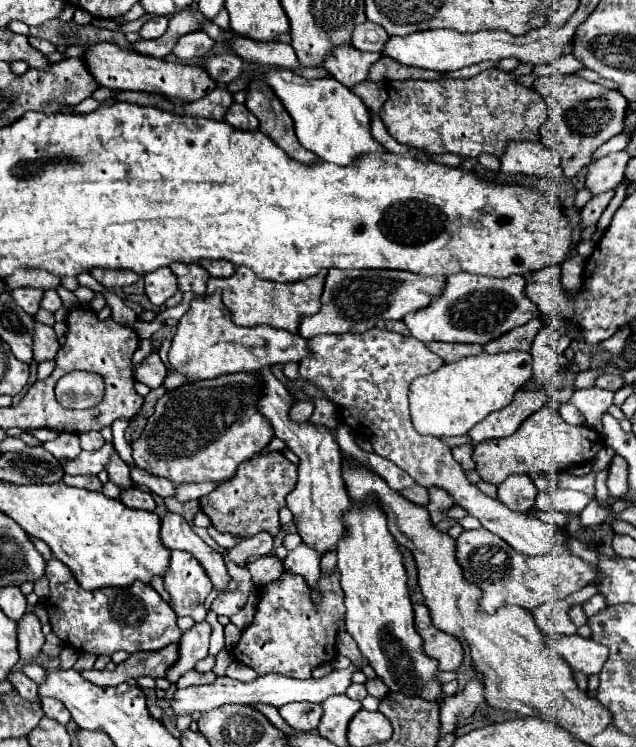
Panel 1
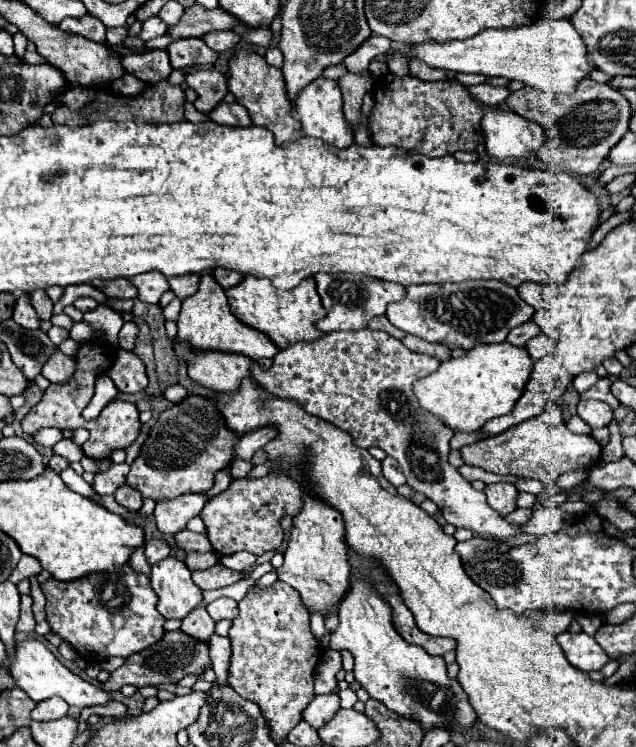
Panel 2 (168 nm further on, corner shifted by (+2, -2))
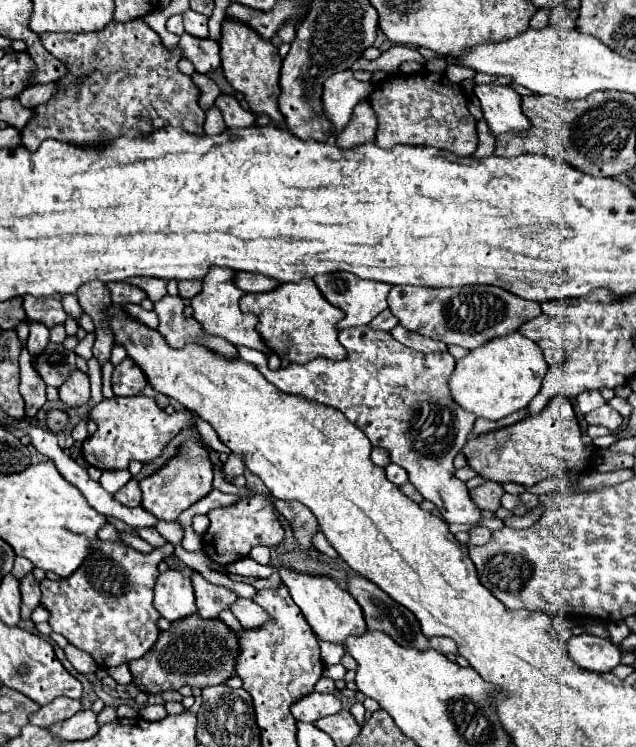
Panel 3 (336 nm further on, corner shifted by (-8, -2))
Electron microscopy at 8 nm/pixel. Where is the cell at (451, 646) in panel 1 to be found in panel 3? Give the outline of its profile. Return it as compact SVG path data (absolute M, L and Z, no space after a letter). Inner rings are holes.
M347 576L347 586L345 590L355 598L355 602L361 606L365 622L367 622L367 630L379 630L389 634L399 646L407 646L407 648L417 648L421 652L425 650L437 650L441 654L457 654L457 646L451 638L427 638L421 628L419 622L415 620L415 616L401 604L397 604L395 600L391 600L389 594L385 594L379 586L375 586L373 582L369 582L363 576Z

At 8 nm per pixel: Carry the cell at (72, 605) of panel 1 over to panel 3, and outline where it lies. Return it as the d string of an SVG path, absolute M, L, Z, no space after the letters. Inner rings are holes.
M105 540L95 542L95 558L87 558L87 562L83 562L83 566L79 566L79 570L75 570L71 578L61 578L57 582L45 578L39 582L43 594L41 606L47 608L51 614L47 620L49 626L53 628L53 632L63 634L71 646L91 654L97 666L115 668L119 664L141 658L145 652L153 648L159 636L159 628L155 624L159 620L159 612L153 608L153 586L159 576L157 564L171 552L173 550L169 548L169 544L151 550L149 554L143 554L125 544Z

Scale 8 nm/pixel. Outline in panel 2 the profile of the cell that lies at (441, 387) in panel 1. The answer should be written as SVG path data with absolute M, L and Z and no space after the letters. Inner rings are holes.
M507 342L475 346L465 356L443 362L435 374L413 382L413 394L425 412L437 416L453 432L477 432L487 420L513 410L523 394L531 368L533 360L525 348Z

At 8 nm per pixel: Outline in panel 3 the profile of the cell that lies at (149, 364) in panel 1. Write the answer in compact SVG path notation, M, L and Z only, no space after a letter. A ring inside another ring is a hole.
M125 358L119 366L115 366L111 384L115 396L137 396L147 386L147 378L139 366L131 362L131 358Z

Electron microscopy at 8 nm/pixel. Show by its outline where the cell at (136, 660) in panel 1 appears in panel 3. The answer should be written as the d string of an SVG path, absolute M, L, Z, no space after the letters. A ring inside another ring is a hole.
M191 614L187 618L177 620L175 624L171 624L169 630L161 632L155 646L139 660L129 664L129 670L133 674L133 684L147 694L159 694L165 690L179 690L181 686L199 686L199 688L207 688L207 686L215 686L215 684L223 684L227 682L233 674L235 674L235 656L239 656L239 634L233 632L227 624L223 624L219 618L199 618L197 614Z

